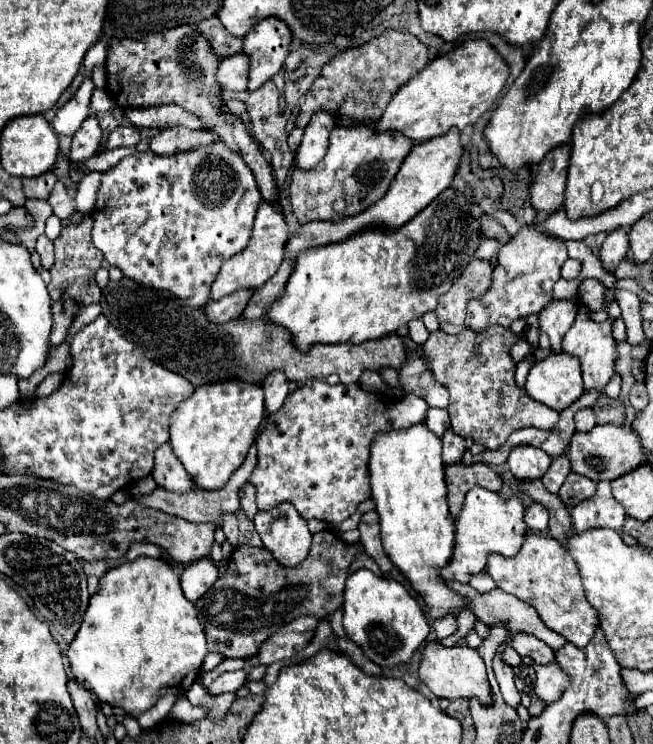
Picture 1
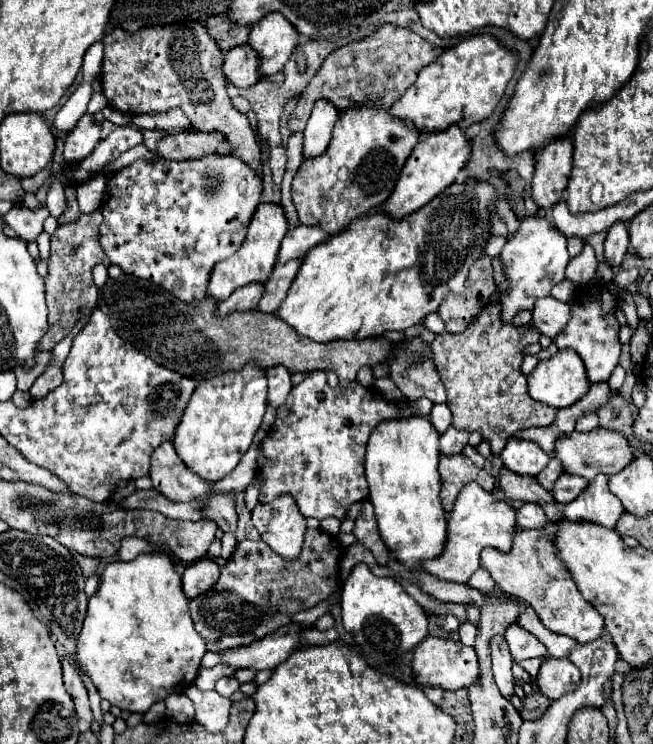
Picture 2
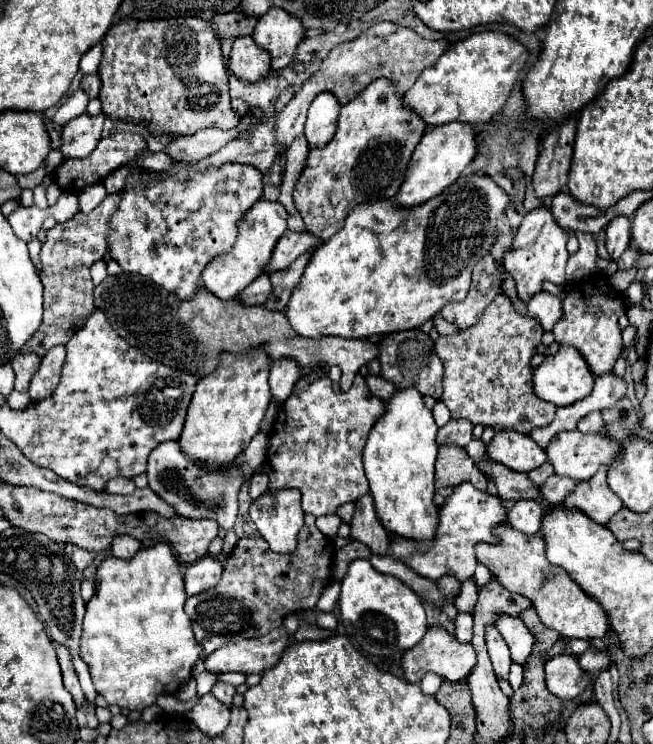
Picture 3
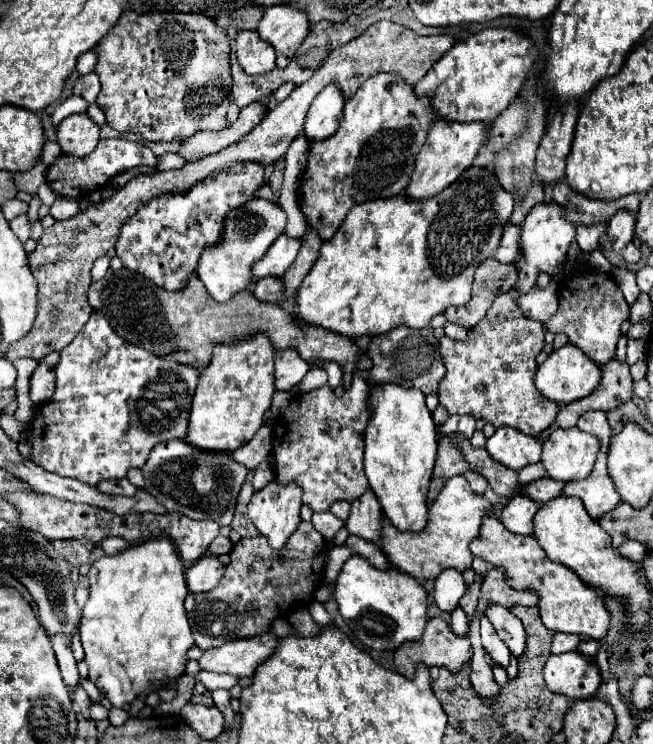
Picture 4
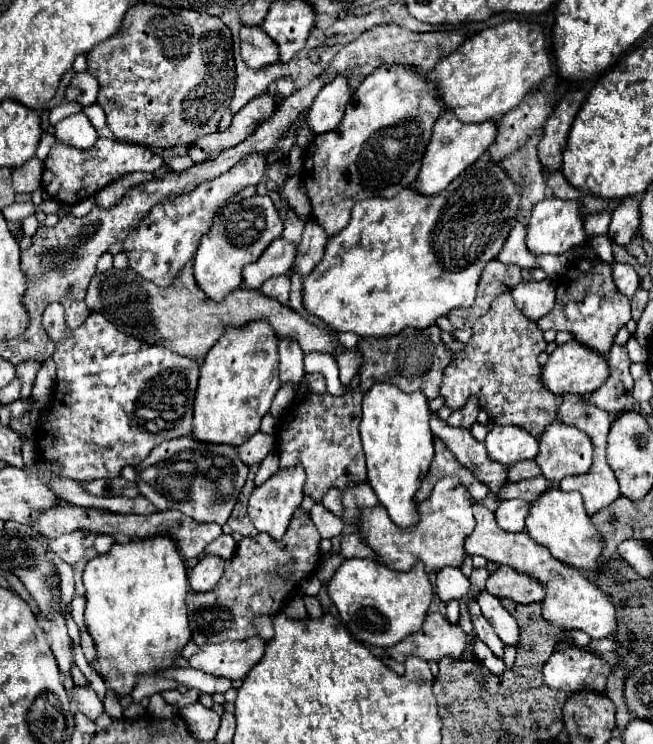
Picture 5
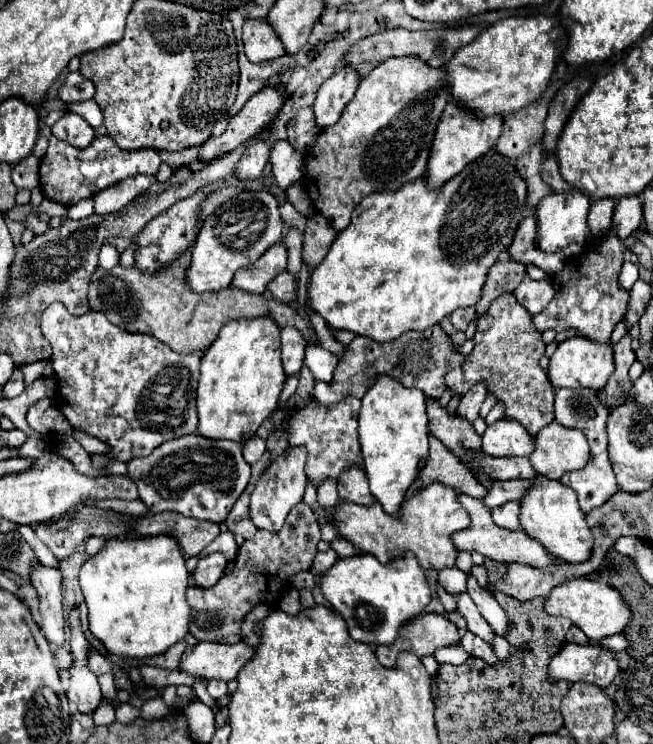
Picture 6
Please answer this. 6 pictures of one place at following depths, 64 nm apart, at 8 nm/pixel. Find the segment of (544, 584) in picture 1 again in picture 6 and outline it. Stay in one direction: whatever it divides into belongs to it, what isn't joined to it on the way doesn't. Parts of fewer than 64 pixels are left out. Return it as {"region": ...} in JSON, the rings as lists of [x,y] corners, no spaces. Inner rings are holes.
{"region":[[[458,494],[458,502],[470,514],[470,526],[464,528],[464,530],[458,530],[456,534],[452,534],[452,542],[458,550],[468,550],[468,552],[474,550],[474,552],[480,552],[486,558],[492,558],[496,562],[506,562],[506,564],[520,562],[520,564],[530,564],[530,566],[544,568],[544,570],[550,568],[550,564],[554,562],[552,556],[546,552],[546,548],[540,542],[530,538],[524,530],[504,530],[504,528],[496,526],[492,522],[490,510],[484,506],[482,500],[476,500],[476,498],[466,496],[466,494]],[[572,578],[550,592],[550,600],[546,600],[544,610],[552,616],[564,616],[572,620],[588,638],[590,642],[600,642],[606,636],[624,632],[628,622],[632,622],[632,614],[628,612],[628,604],[620,598],[620,592],[614,586],[604,582],[592,582],[588,578]]]}

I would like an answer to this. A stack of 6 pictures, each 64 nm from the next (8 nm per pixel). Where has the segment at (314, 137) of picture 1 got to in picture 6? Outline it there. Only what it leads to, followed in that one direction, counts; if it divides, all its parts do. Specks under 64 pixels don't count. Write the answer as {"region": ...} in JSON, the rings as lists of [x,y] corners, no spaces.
{"region":[[[344,66],[340,70],[336,70],[318,88],[318,96],[312,106],[318,126],[326,128],[340,118],[344,106],[354,98],[354,92],[358,90],[360,80],[362,78],[360,78],[360,74],[356,74],[356,70],[352,70],[350,66]]]}

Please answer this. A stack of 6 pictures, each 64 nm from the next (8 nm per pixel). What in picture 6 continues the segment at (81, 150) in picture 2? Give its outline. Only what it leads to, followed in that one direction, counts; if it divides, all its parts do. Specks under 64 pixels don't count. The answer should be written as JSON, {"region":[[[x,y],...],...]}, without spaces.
{"region":[[[66,112],[52,126],[52,134],[56,138],[60,138],[60,140],[72,144],[72,146],[76,146],[76,148],[86,148],[92,142],[92,138],[94,138],[92,126],[84,118],[76,116],[76,114],[70,114],[70,112]]]}

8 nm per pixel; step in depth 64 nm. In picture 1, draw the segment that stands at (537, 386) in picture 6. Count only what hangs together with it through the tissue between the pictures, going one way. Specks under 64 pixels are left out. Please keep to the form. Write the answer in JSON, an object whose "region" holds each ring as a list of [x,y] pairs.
{"region":[[[488,326],[484,330],[466,328],[460,334],[432,332],[426,340],[424,354],[430,360],[436,380],[440,380],[450,392],[450,426],[456,434],[472,438],[484,444],[488,450],[504,446],[508,436],[518,428],[536,426],[552,430],[558,422],[558,412],[532,400],[524,388],[514,380],[516,362],[510,356],[510,348],[520,342],[522,336],[504,326]]]}

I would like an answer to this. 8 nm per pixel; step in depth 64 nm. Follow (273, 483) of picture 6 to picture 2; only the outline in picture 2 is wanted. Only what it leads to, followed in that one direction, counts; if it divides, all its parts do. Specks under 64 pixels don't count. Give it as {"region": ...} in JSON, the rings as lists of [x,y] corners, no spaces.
{"region":[[[282,494],[276,502],[256,504],[252,520],[262,540],[282,558],[298,558],[304,542],[306,518],[296,510],[292,494]]]}

